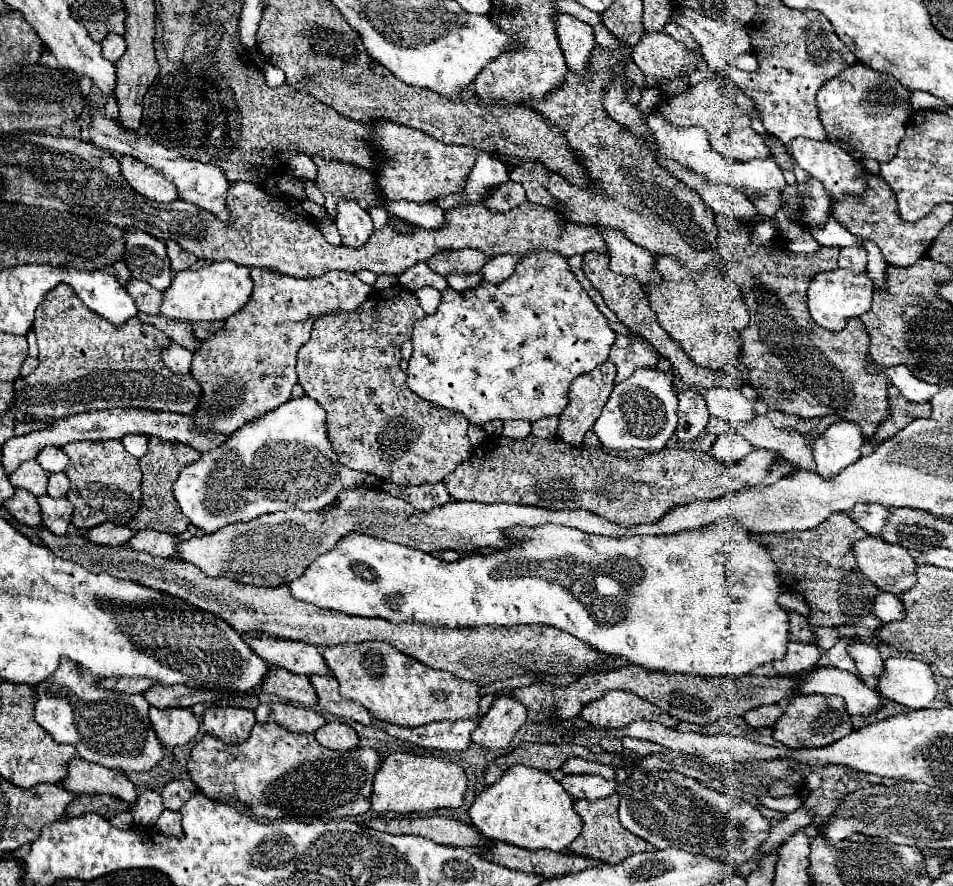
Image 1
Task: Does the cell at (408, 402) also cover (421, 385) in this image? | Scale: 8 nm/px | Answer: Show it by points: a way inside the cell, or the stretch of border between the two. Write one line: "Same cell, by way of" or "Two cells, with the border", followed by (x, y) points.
Two cells, with the border (405, 371), (407, 375), (406, 385), (410, 388), (410, 391), (413, 391), (418, 397), (429, 401), (432, 405), (440, 407)

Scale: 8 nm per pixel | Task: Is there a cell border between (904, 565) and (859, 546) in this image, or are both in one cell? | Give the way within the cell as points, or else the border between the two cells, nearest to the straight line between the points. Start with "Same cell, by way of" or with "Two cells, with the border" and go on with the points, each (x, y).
Same cell, by way of (875, 562)

